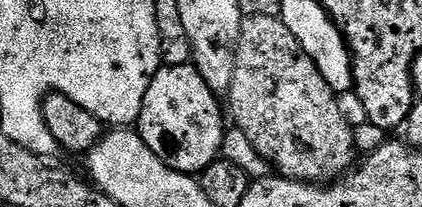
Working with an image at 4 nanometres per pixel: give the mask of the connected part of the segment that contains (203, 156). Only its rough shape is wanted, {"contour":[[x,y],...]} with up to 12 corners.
{"contour":[[193,63],[150,80],[136,131],[172,170],[219,159],[219,97]]}

